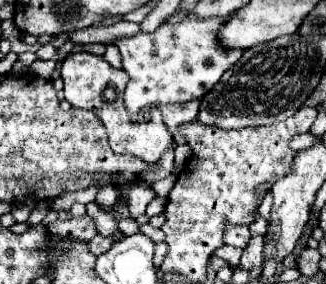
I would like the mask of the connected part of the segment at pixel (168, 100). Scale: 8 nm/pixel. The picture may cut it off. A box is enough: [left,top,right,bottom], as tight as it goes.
[116,18,242,118]

